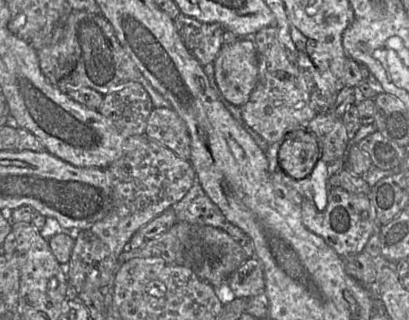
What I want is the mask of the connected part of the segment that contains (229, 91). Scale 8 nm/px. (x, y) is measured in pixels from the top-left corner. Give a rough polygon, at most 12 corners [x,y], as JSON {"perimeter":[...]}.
{"perimeter":[[253,39],[223,45],[214,61],[216,82],[241,107],[258,81]]}

